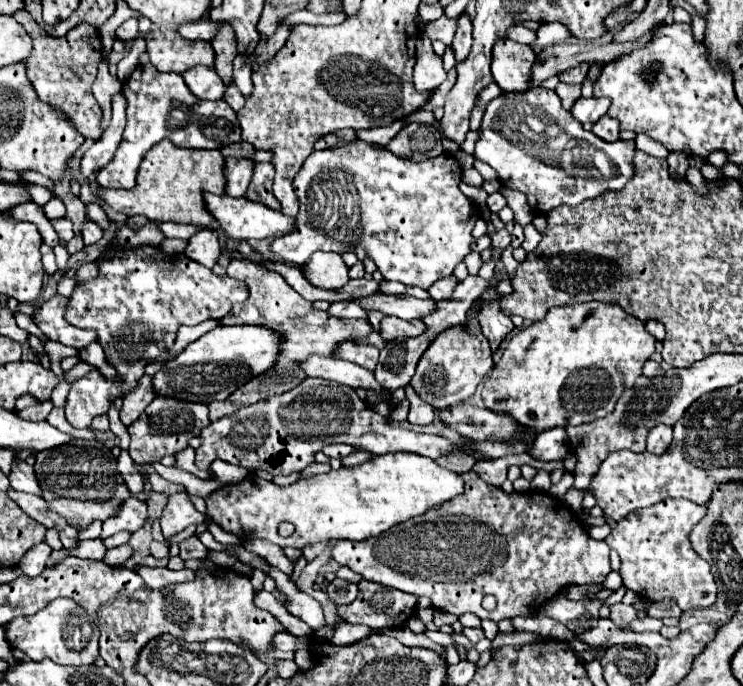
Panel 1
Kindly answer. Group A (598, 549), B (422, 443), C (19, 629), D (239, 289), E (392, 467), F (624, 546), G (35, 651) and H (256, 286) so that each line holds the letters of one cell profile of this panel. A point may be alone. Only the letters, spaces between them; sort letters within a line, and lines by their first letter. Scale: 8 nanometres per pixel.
A
B
C G
D
E
F
H

